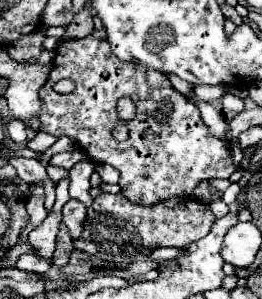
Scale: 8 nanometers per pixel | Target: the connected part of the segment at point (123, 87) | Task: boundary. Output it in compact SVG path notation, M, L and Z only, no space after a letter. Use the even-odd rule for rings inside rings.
M94 18L94 32L90 36L82 40L60 40L54 54L56 56L52 62L52 72L48 76L48 82L40 90L40 98L44 102L40 114L40 130L58 138L70 136L80 144L90 160L94 160L96 164L114 166L120 172L118 184L122 188L122 196L126 196L130 202L136 202L138 206L154 206L156 202L164 202L172 196L188 196L200 182L212 178L230 178L230 174L236 170L228 146L208 134L208 126L202 122L198 106L184 98L178 90L174 90L168 76L146 66L120 62L120 58L112 54L106 40L106 30L98 18ZM62 78L74 80L76 88L70 94L54 92L54 84ZM122 96L130 96L138 108L136 118L130 122L120 120L116 114L116 102ZM120 124L126 124L130 128L130 138L126 142L118 142L112 136L112 130Z

